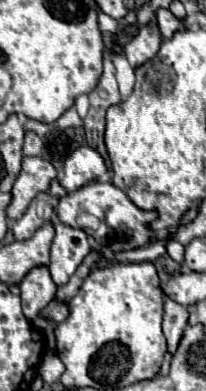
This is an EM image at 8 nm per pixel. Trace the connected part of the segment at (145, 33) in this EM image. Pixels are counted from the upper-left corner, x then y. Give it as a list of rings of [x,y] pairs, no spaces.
[[[156,24],[144,26],[144,30],[140,30],[136,38],[128,42],[128,46],[124,46],[124,56],[128,58],[132,68],[138,68],[156,56],[160,42],[162,38],[160,38],[160,32],[156,30]]]

